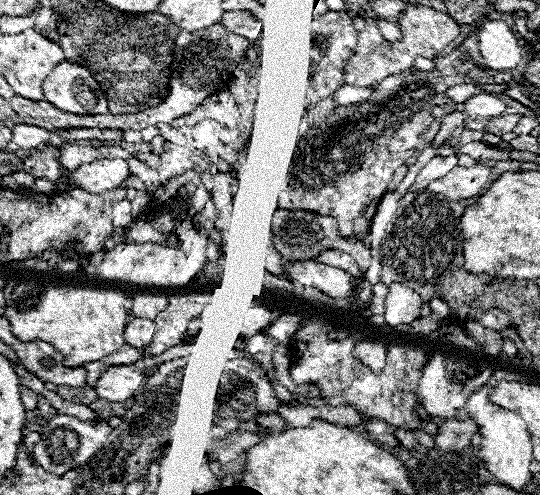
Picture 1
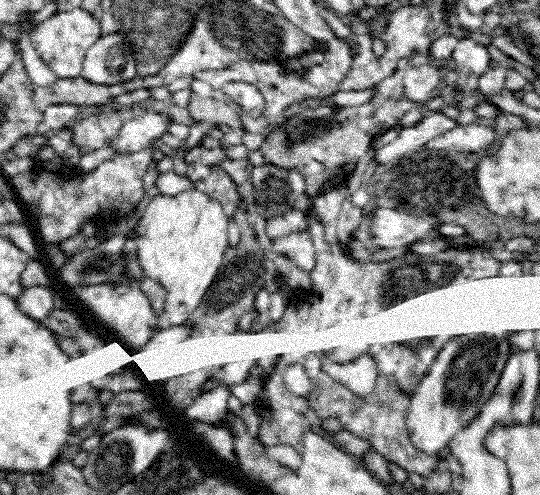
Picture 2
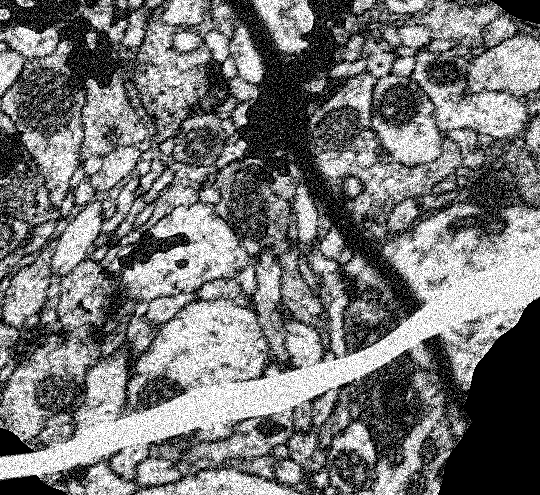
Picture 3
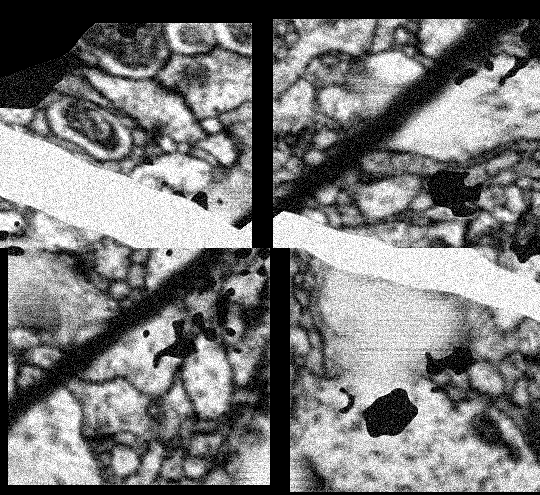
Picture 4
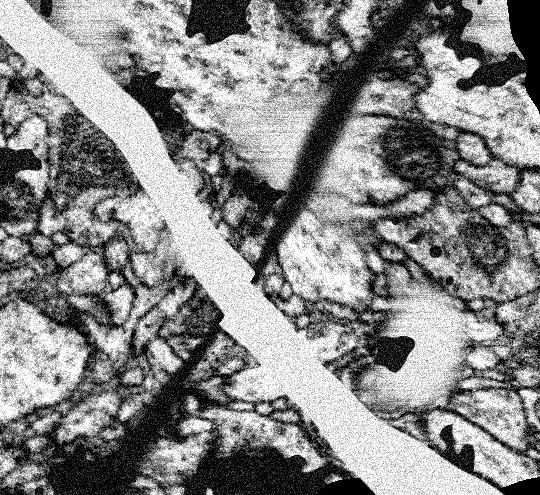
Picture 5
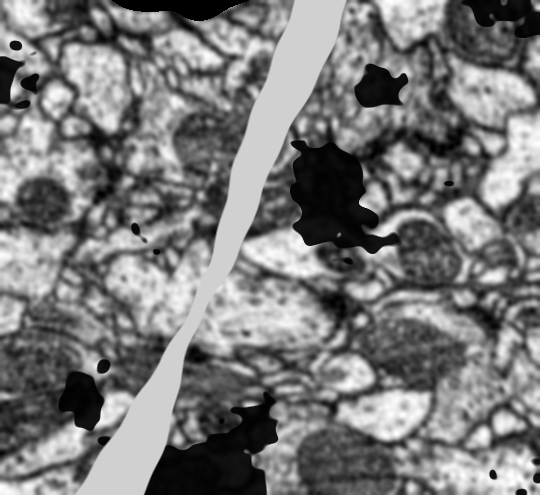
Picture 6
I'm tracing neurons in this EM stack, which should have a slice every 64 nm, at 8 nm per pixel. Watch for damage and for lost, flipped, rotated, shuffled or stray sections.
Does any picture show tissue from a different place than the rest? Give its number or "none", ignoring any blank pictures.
6

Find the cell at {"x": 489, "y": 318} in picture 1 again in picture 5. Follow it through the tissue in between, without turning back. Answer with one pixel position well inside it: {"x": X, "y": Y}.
{"x": 10, "y": 250}

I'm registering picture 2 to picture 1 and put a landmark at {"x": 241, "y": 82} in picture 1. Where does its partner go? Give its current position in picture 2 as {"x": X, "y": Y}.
{"x": 275, "y": 86}

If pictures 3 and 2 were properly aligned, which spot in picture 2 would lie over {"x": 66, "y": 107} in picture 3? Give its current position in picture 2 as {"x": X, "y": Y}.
{"x": 247, "y": 47}

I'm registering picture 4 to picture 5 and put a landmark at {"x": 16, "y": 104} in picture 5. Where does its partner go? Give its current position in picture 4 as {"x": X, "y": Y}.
{"x": 528, "y": 335}

